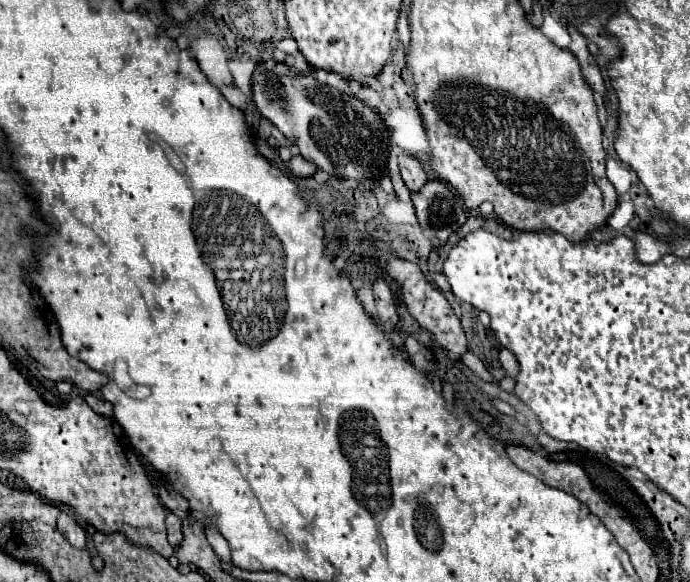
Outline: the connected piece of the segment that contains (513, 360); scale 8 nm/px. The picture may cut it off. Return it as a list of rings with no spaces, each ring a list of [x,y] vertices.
[[[503,348],[499,352],[499,362],[501,362],[503,370],[507,372],[507,376],[517,376],[517,372],[519,372],[519,360],[517,360],[517,356],[511,350]]]

